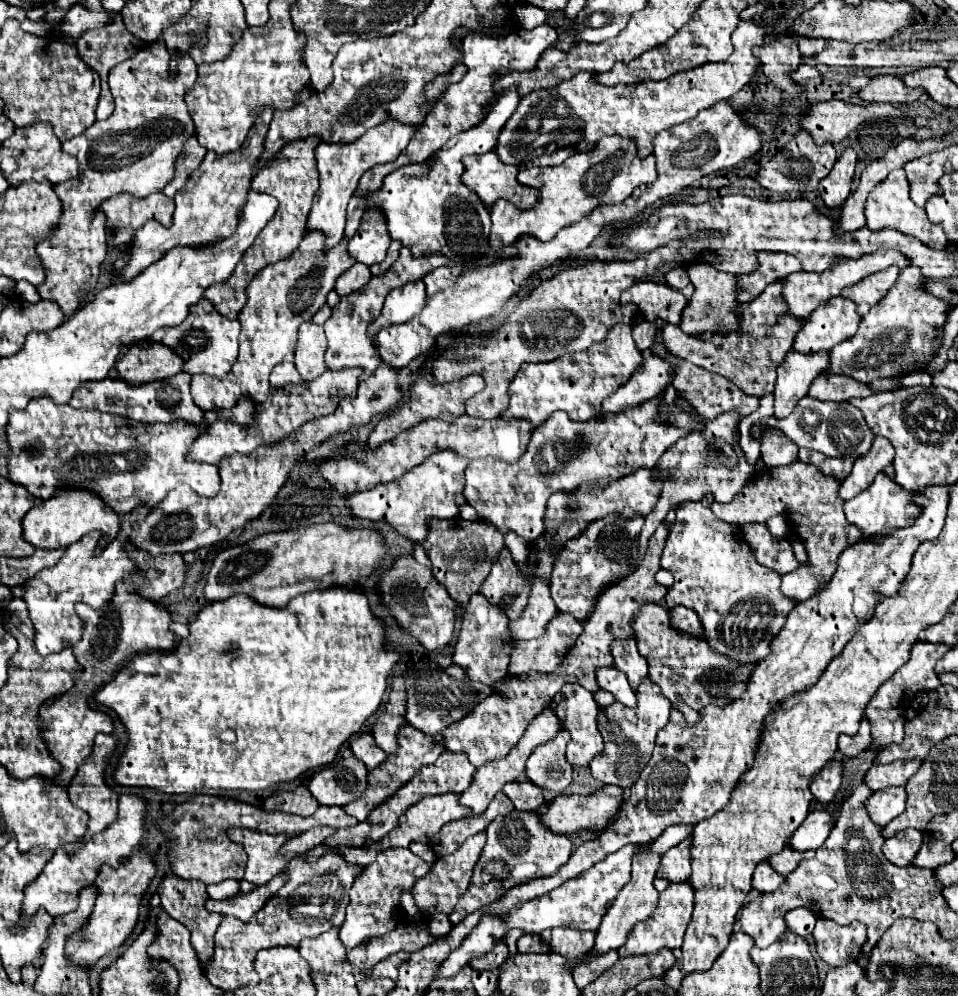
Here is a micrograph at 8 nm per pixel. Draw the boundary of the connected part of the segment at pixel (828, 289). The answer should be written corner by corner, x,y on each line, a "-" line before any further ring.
884,250
884,252
874,252
874,254
864,254
860,258
836,258
834,264
820,272
820,274
808,274
808,272
798,272
798,274
790,274
784,280
784,300
788,300
788,312
792,312
792,316
804,316
808,318
812,314
812,310
816,310
822,302
830,300
832,296
838,296
840,290
844,286
852,286
858,280
862,280
864,276
870,276
874,272
880,272
888,266
898,266
904,268
908,266
908,258
896,250

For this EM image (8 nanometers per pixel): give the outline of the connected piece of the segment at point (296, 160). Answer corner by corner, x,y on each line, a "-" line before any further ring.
318,136
292,140
292,144
288,144
288,148
280,150
280,156
276,156
276,160
272,160
272,164
266,164
264,168
260,168
260,172
256,172
256,176
252,178
252,190
276,196
278,208
276,208
276,216
264,226
264,230
254,240
252,248
246,250
246,254
242,256
242,262
238,262
238,266
230,278
230,286
234,286
234,290
232,290
234,296
232,298
228,296
230,302
224,296
224,302
220,302
220,306
218,306
222,316
234,318
242,310
244,302
240,302
240,300
244,300
244,292
246,292
246,290
242,290
242,286
244,286
242,282
252,280
252,276
256,272
260,272
264,266
274,264
274,262
282,260
284,256
290,256
298,248
298,244
306,232
306,216
312,208
312,198
318,190
318,172
316,172
316,158
314,158
314,148
318,144
320,144

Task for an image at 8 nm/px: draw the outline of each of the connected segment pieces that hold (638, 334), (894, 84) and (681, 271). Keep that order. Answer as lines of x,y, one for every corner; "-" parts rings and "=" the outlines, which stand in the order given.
642,320
640,324
634,324
632,326
634,328
634,340
638,342
636,346
644,352
644,350
648,350
650,348
650,340
654,338
654,332
656,332
656,326
654,324
650,324
650,322
646,322
646,320
=
876,76
868,86
860,90
860,98
864,102
892,102
892,104
906,104
910,96
910,88
898,76
=
678,266
678,268
674,268
664,276
666,283
678,290
682,290
688,284
690,284
690,279
687,273
687,269
684,266

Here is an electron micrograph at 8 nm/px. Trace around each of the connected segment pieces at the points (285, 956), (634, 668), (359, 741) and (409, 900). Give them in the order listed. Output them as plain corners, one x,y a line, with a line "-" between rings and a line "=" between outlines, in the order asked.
270,948
264,952
258,952
254,967
256,964
308,964
302,960
296,948
=
616,640
612,644
612,656
614,656
614,666
626,674
628,682
636,692
640,682
646,678
648,660
644,660
644,656
638,654
634,640
=
362,732
354,742
352,742
352,752
354,756
366,764
368,770
372,768
378,768
384,760
386,760
386,752
380,750
374,740
372,740
372,734
370,732
=
404,892
404,894
402,894
402,900
400,900
400,906
409,918
418,918
417,916
421,915
420,910
418,910
418,907
415,905
412,894
410,894
410,892

